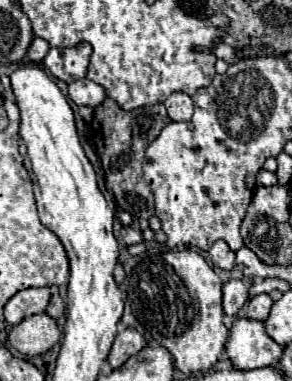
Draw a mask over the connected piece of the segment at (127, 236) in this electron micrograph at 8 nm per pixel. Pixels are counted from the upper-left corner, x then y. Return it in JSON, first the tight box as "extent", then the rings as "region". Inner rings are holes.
{"extent":[120,227,142,245],"region":[[[122,227],[122,229],[120,229],[120,239],[122,239],[126,245],[142,243],[142,233],[140,233],[140,231],[134,231],[132,227]]]}

